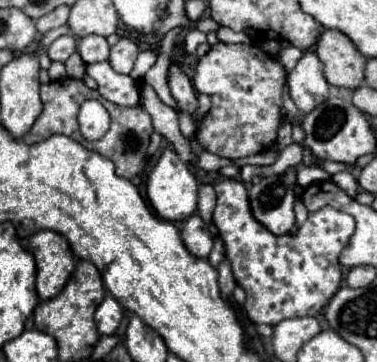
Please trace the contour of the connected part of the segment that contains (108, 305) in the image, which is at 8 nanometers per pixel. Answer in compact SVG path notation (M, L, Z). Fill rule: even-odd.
M106 295L104 301L96 309L96 315L94 315L94 321L98 325L100 335L112 335L118 329L122 317L124 317L122 305L112 295Z

